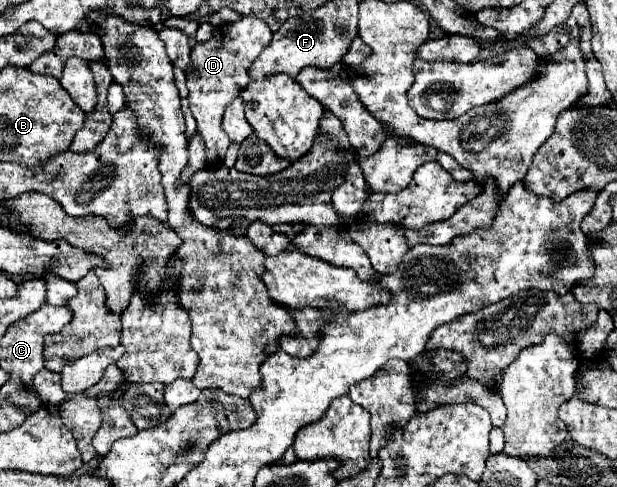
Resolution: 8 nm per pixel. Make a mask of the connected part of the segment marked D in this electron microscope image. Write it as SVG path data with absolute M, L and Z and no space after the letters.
M241 17L233 23L223 23L213 29L211 39L197 43L191 51L193 71L187 73L187 87L189 87L189 107L193 117L197 119L197 131L205 142L208 159L223 159L229 139L227 133L221 129L221 117L225 107L245 89L249 83L249 67L259 57L263 47L271 41L271 29L263 19Z

